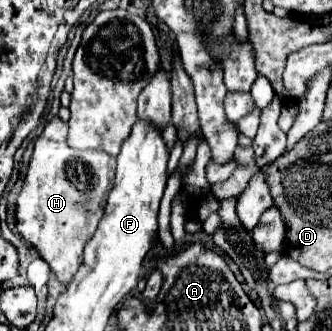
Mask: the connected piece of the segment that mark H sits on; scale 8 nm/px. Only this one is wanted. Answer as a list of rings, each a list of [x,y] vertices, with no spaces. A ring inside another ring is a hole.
[[[60,117],[50,119],[36,139],[28,165],[24,187],[16,201],[18,233],[38,249],[50,265],[56,279],[64,285],[82,265],[82,249],[102,219],[102,209],[110,187],[114,185],[114,163],[106,151],[78,151],[66,143],[68,123]]]

